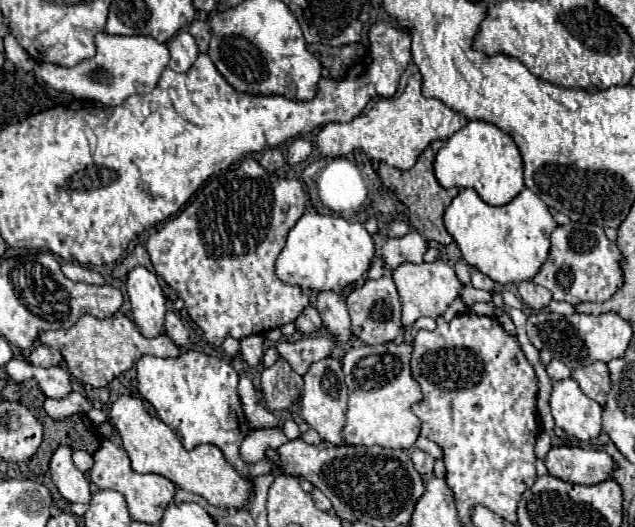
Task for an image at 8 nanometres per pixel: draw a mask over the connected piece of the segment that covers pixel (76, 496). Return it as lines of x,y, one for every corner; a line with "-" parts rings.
59,446
51,458
49,472
51,478
61,492
61,496
69,502
91,502
91,486
89,478
73,464
73,450
69,446

